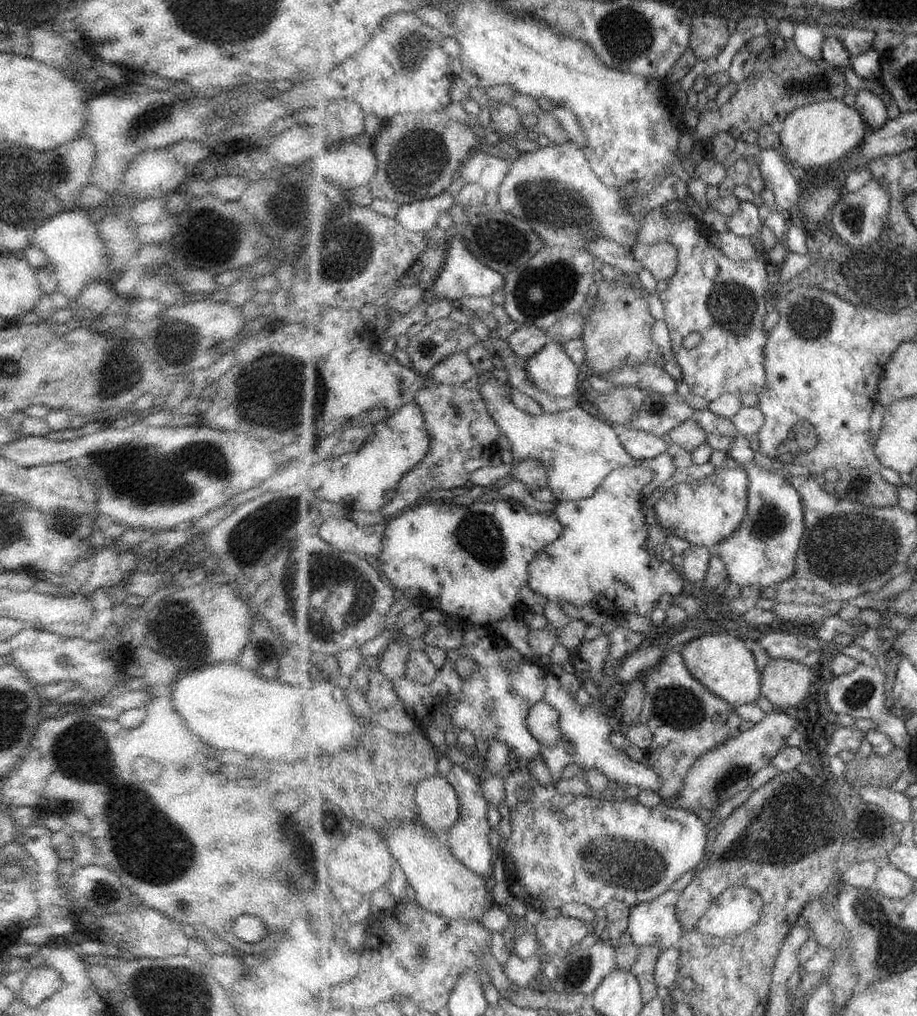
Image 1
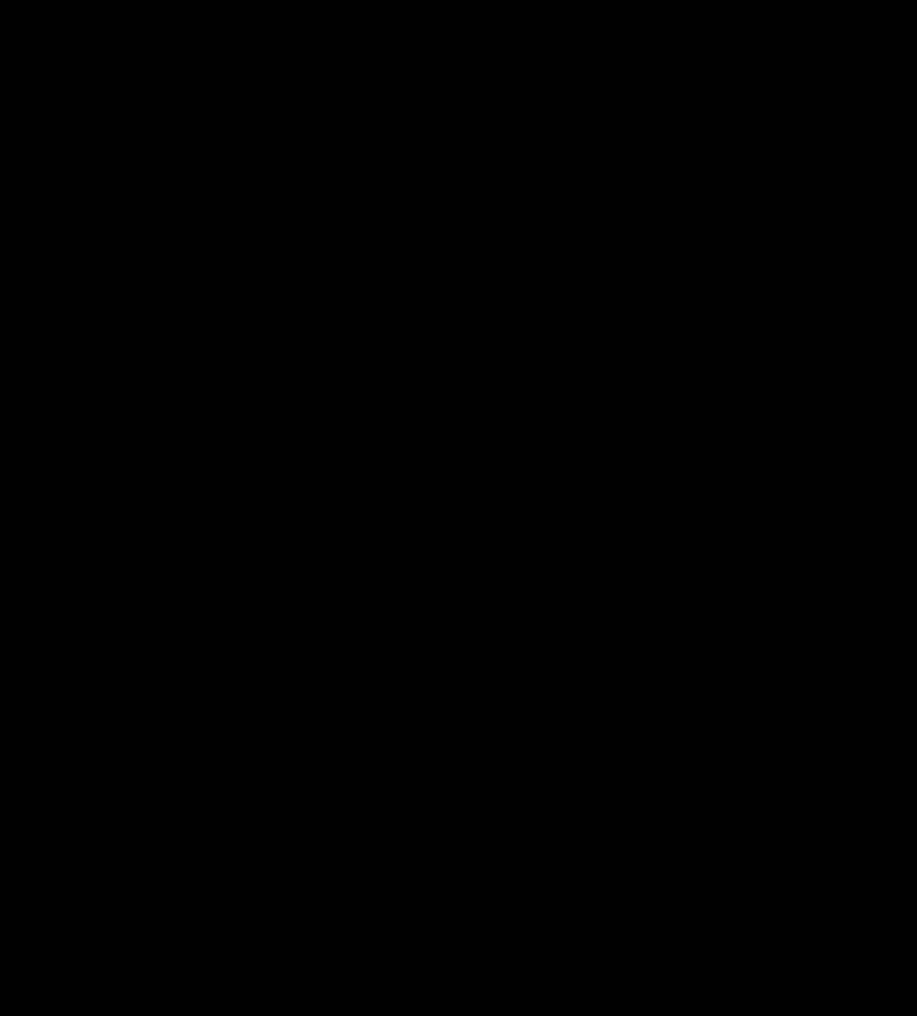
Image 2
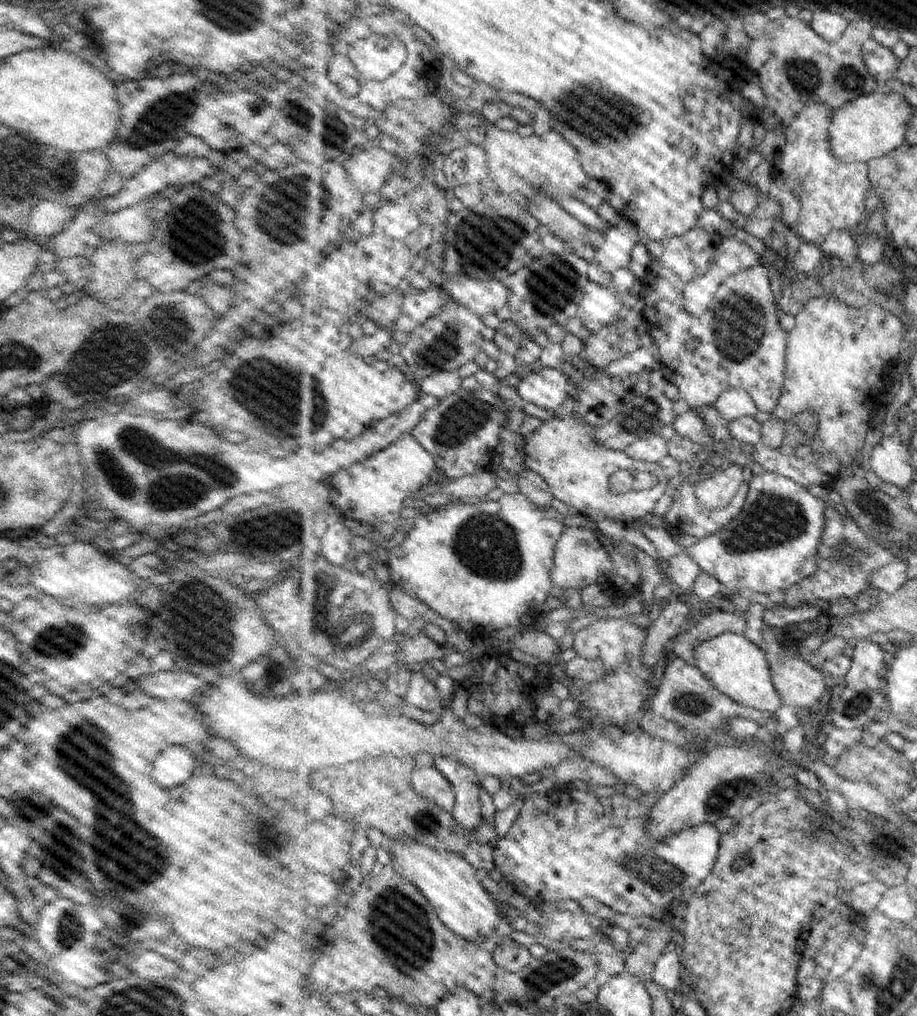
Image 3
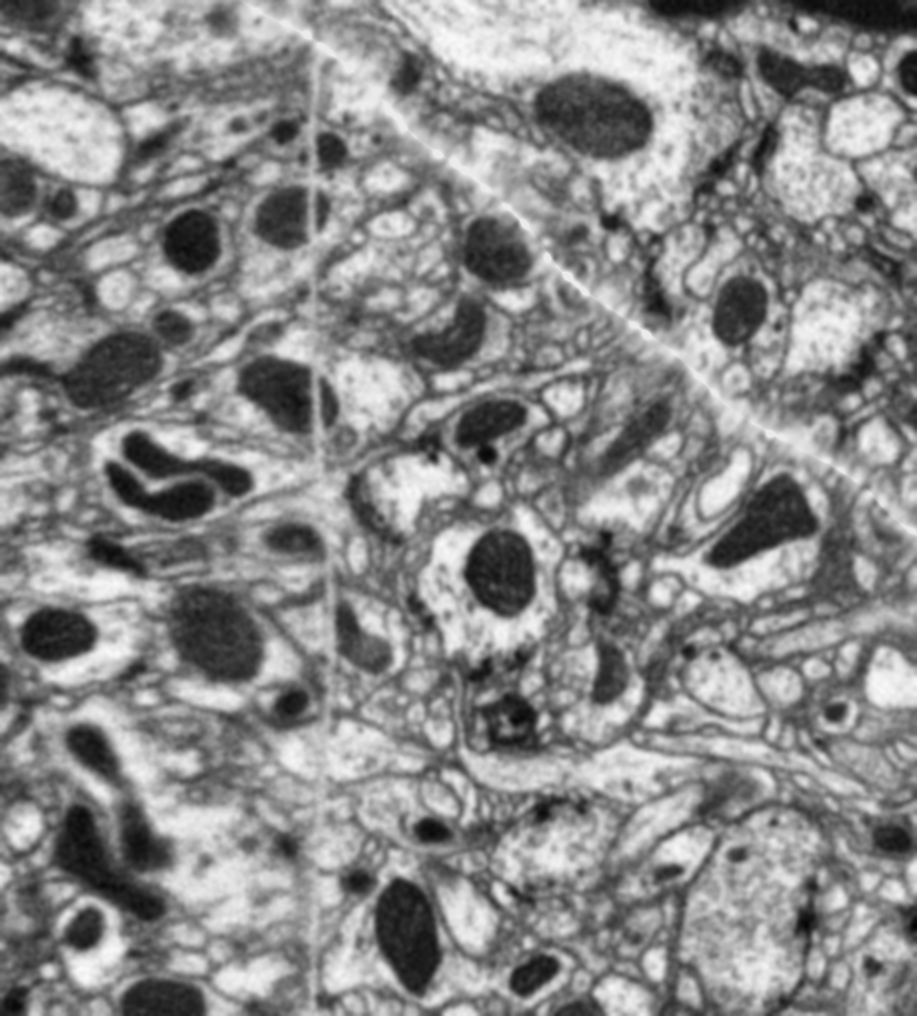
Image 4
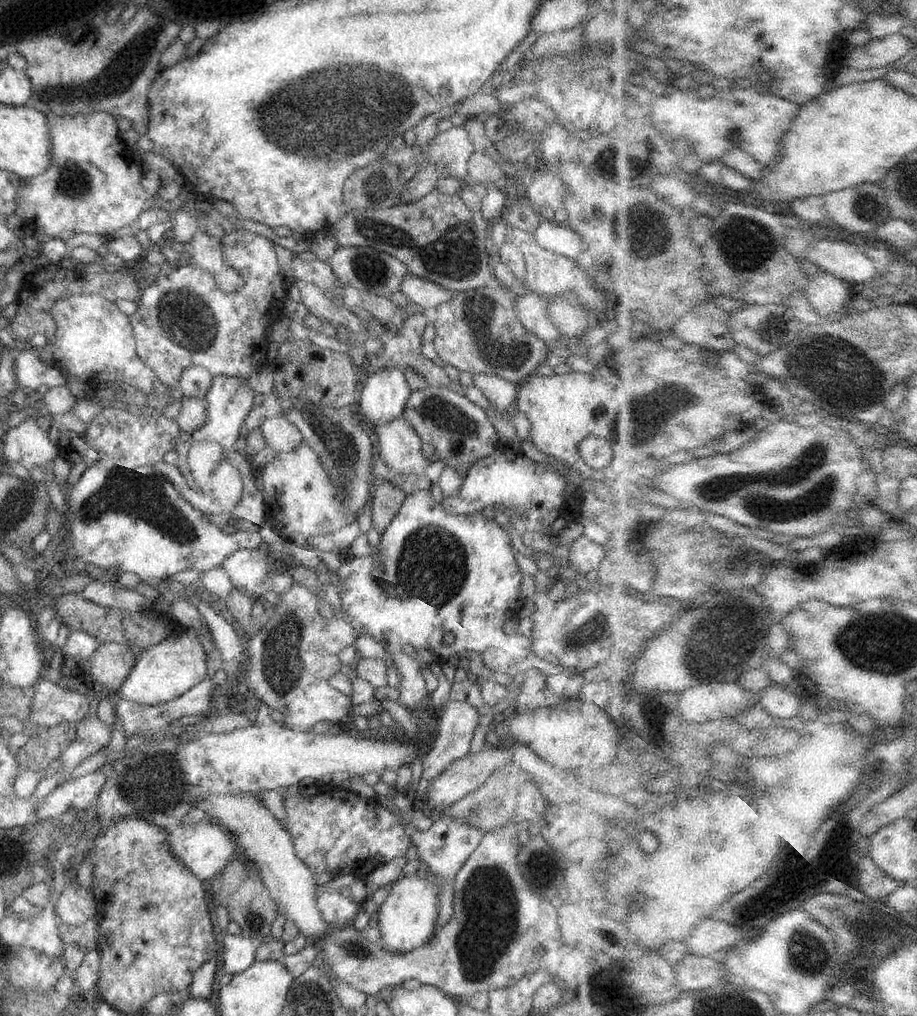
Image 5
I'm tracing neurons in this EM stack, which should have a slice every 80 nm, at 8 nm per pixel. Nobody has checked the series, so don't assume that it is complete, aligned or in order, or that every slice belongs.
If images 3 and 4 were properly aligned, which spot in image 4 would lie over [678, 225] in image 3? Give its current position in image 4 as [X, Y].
[676, 217]

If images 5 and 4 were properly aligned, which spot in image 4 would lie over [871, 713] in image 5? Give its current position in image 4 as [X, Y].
[63, 697]

